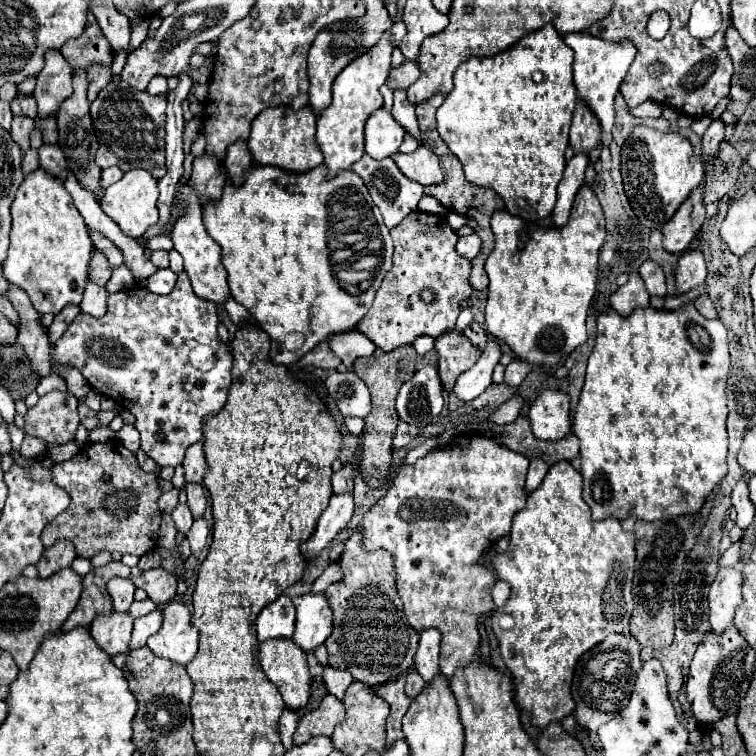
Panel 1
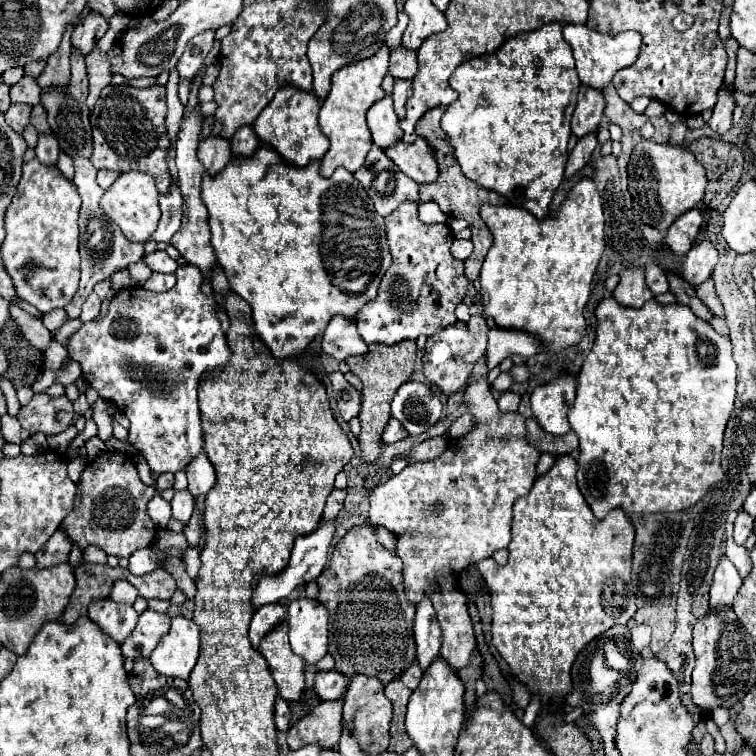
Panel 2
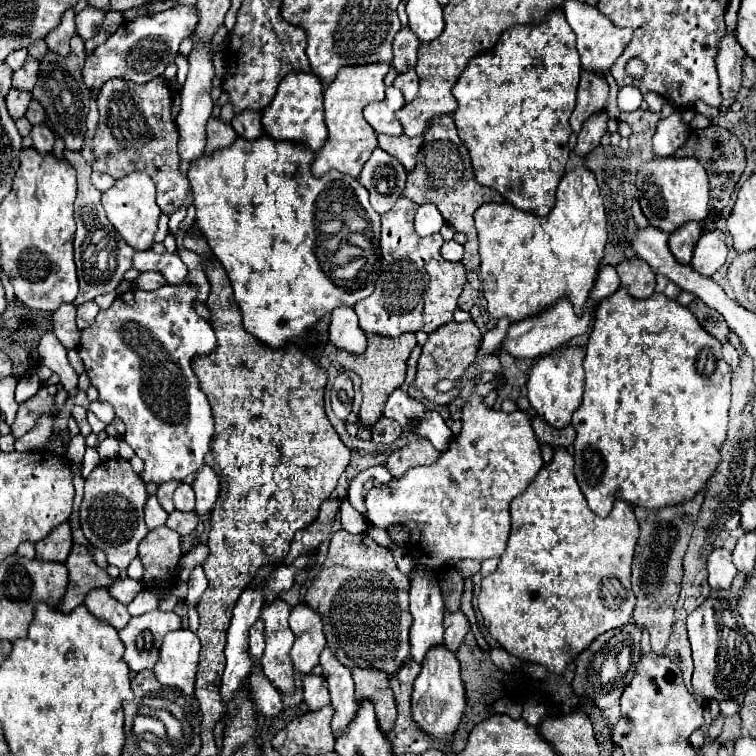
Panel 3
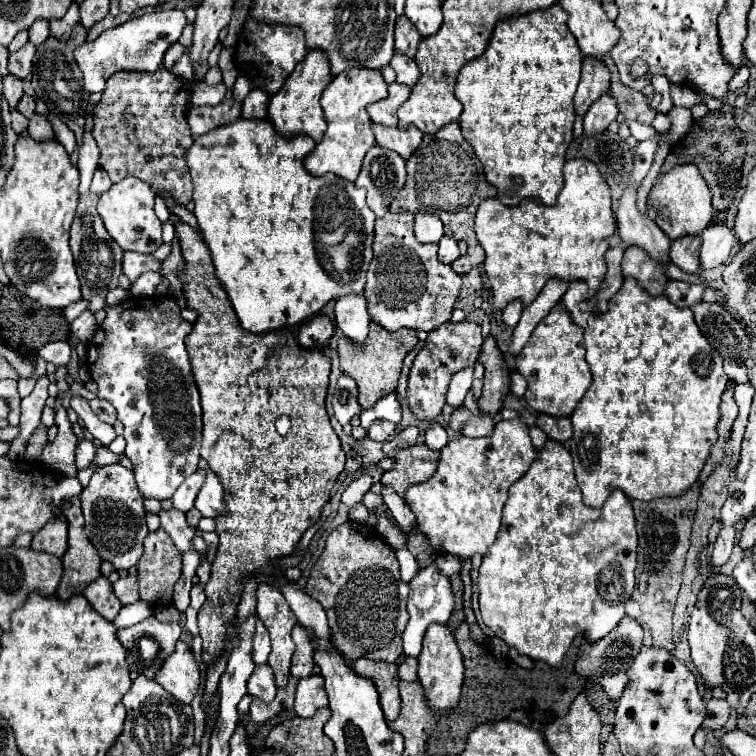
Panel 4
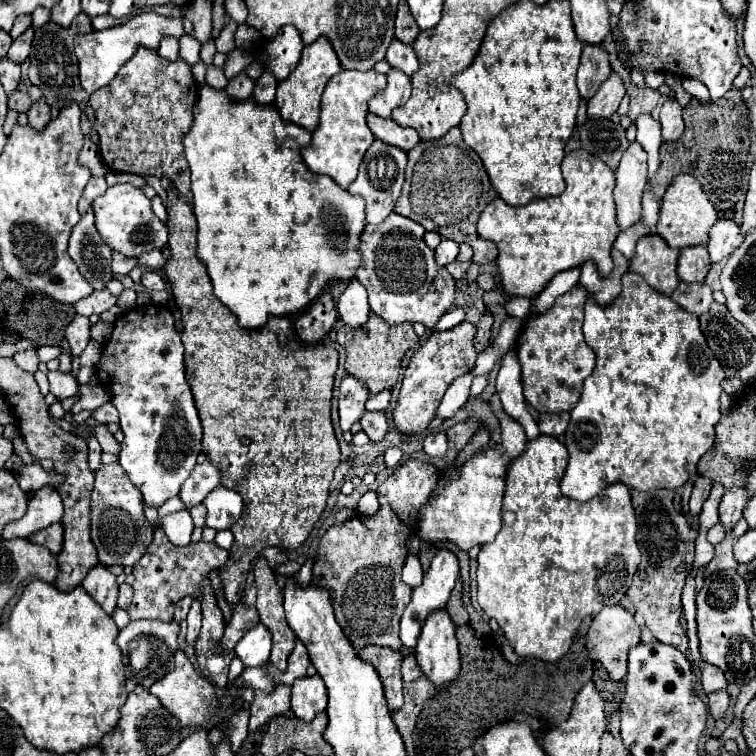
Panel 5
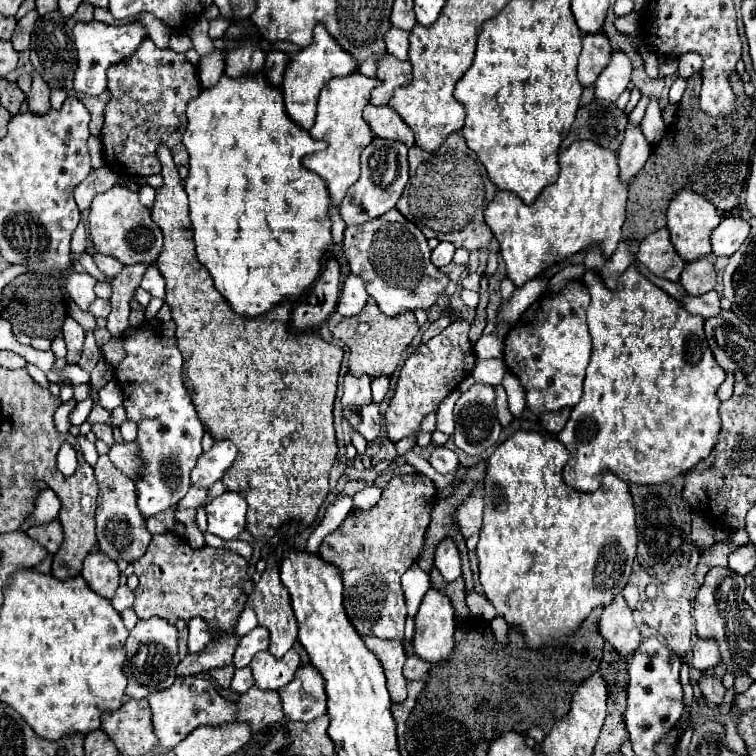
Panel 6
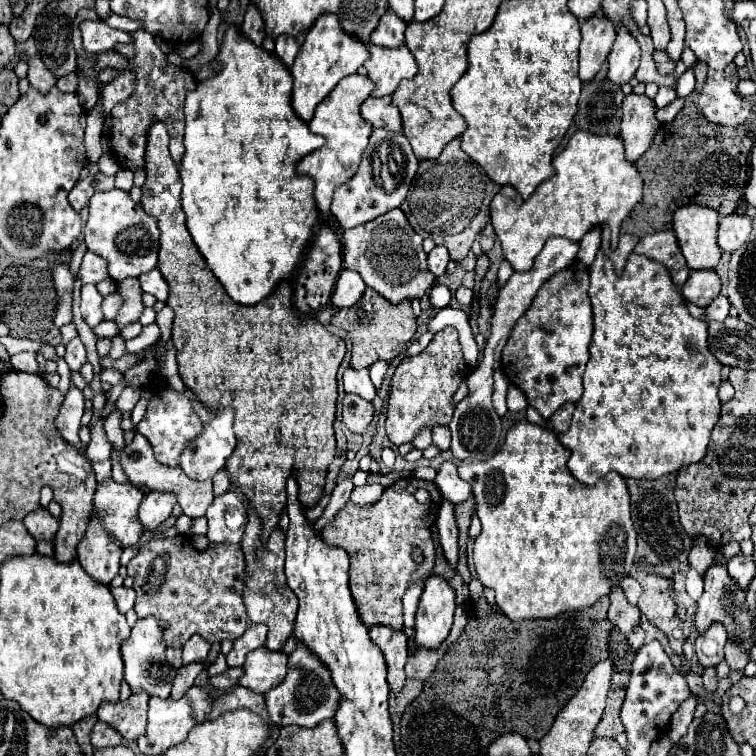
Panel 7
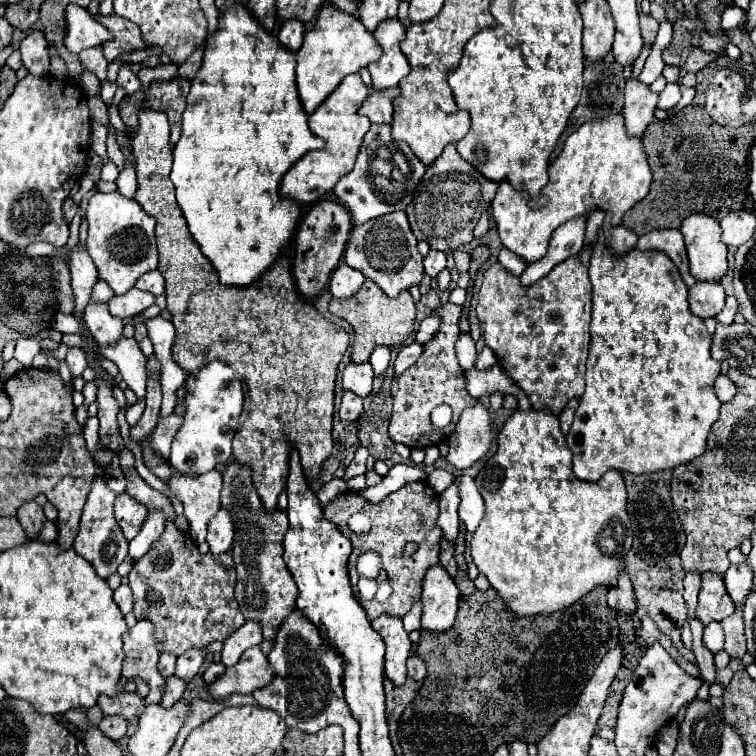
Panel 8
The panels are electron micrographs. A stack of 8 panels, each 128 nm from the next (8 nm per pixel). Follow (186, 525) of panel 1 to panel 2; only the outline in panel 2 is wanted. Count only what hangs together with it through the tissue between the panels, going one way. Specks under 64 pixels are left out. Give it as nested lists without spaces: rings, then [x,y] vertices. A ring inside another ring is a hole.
[[[176,490],[174,498],[172,498],[172,516],[180,522],[188,522],[192,512],[194,512],[194,498],[188,490]]]

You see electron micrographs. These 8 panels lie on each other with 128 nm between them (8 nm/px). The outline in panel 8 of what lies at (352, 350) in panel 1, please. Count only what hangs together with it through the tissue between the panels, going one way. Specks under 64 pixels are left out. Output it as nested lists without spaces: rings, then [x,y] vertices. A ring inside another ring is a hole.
[[[342,262],[330,276],[330,292],[334,298],[348,298],[364,284],[364,274]]]

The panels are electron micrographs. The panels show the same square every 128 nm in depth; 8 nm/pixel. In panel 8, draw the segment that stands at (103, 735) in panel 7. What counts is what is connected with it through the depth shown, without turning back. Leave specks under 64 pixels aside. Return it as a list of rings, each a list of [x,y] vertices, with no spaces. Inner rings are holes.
[[[104,716],[104,720],[98,724],[98,728],[112,740],[120,740],[126,734],[126,718],[124,716]]]

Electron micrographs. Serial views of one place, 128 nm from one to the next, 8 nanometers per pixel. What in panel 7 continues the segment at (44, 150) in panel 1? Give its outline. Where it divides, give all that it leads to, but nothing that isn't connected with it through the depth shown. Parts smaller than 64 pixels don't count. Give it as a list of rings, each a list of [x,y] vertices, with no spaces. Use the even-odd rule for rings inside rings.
[[[36,54],[28,60],[28,80],[30,80],[30,86],[32,88],[36,86],[36,90],[40,90],[40,92],[48,92],[56,84],[54,74],[44,66],[40,54]]]

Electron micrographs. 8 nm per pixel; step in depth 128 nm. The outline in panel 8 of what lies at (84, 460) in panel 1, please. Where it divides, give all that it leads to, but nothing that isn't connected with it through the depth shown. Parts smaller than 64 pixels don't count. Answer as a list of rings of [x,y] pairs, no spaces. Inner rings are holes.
[[[122,492],[114,502],[114,516],[116,516],[126,540],[132,540],[140,532],[140,528],[146,520],[146,514],[148,514],[148,510],[142,504],[138,504],[136,500],[132,500],[126,492]]]

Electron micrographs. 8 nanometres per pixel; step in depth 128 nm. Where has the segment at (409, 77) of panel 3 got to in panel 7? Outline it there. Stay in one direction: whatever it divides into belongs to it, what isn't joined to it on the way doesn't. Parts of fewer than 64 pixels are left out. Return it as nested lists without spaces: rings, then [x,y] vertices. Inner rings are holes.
[[[388,8],[386,14],[380,18],[378,26],[374,28],[374,32],[370,34],[370,42],[388,48],[400,46],[404,44],[404,30],[406,30],[406,22],[400,20],[400,16],[396,16],[392,8]]]

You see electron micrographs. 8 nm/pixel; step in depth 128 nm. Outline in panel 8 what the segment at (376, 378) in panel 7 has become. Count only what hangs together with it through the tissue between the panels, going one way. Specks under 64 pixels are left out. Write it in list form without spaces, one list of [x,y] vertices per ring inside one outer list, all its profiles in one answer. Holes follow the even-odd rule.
[[[378,346],[378,348],[372,352],[372,356],[370,356],[368,362],[372,364],[374,374],[380,376],[380,374],[388,368],[388,364],[390,364],[390,348],[386,348],[386,346]]]

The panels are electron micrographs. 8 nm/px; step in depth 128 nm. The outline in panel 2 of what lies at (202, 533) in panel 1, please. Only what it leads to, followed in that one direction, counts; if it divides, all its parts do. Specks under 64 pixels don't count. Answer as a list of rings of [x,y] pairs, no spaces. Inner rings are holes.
[[[188,548],[184,552],[184,562],[186,562],[186,572],[188,576],[196,582],[198,570],[200,570],[200,550],[198,548]]]

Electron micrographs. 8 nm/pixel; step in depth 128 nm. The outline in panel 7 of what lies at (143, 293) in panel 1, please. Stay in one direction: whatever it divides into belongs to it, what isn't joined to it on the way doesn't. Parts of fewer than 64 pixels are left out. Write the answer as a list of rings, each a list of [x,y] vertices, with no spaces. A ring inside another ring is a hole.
[[[164,384],[154,388],[154,390],[162,390],[162,392],[152,394],[152,402],[148,404],[148,410],[146,410],[144,418],[138,422],[136,432],[140,432],[142,436],[148,438],[148,442],[154,448],[154,456],[156,456],[158,462],[162,462],[166,466],[178,466],[178,458],[180,458],[180,452],[182,452],[184,444],[200,434],[202,422],[196,416],[196,412],[192,410],[186,394],[176,394]],[[150,492],[144,496],[138,516],[144,530],[158,530],[162,522],[172,514],[172,506],[176,504],[176,498],[172,494],[164,492]]]

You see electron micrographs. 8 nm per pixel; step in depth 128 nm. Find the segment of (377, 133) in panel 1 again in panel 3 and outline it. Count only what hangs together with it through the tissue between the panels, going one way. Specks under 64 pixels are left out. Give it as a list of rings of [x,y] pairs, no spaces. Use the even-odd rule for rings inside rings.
[[[388,86],[386,88],[386,98],[380,102],[372,102],[364,108],[364,118],[366,122],[376,130],[376,132],[384,132],[388,136],[400,136],[402,134],[402,126],[396,120],[396,112],[404,106],[404,96],[398,88]]]

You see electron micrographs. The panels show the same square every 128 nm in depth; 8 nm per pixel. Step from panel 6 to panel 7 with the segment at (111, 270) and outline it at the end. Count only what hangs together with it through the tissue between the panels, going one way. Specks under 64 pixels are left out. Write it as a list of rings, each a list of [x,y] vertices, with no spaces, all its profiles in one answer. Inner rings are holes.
[[[86,252],[82,264],[80,264],[80,270],[76,274],[76,278],[80,280],[80,284],[97,284],[104,278],[108,277],[107,262],[102,260],[100,256],[92,254],[92,252]]]

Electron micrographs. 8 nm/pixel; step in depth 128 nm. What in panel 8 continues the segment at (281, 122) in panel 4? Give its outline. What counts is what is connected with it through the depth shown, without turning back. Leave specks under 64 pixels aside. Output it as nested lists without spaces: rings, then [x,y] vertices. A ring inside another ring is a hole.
[[[324,2],[314,28],[306,32],[304,44],[296,52],[296,84],[306,114],[312,114],[322,104],[322,100],[326,100],[326,96],[336,90],[344,76],[360,72],[360,68],[366,68],[368,64],[376,62],[380,54],[382,50],[374,38],[374,32],[368,32],[360,18],[338,10],[330,2]]]

